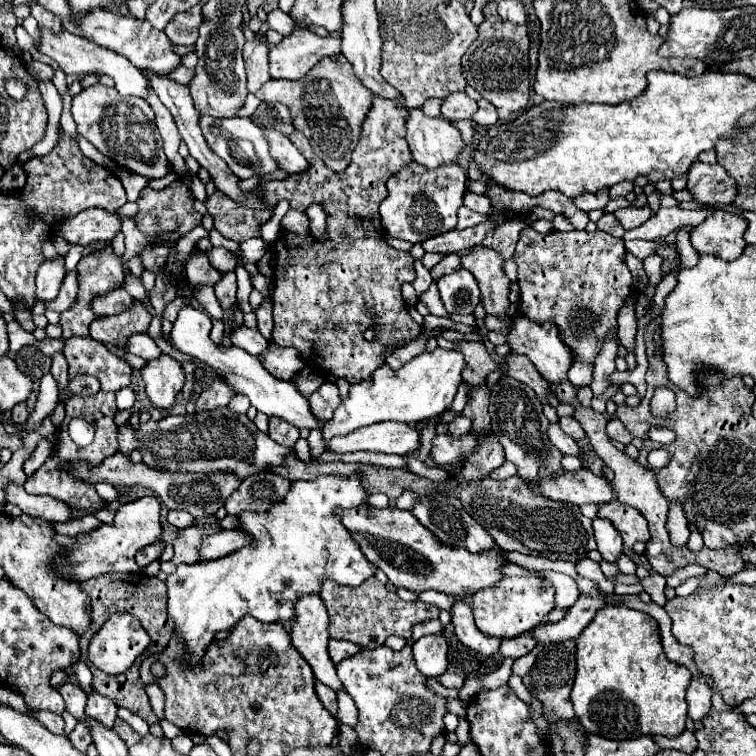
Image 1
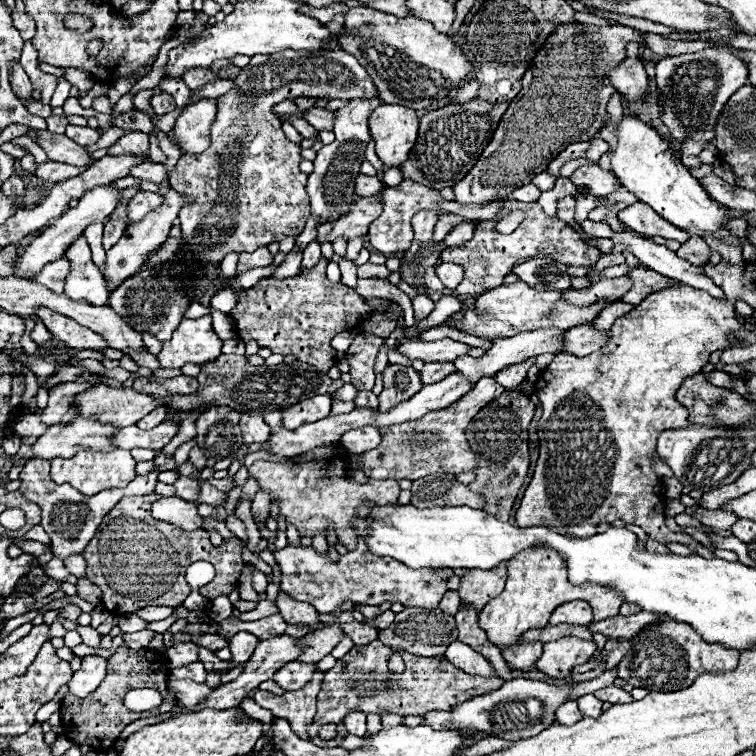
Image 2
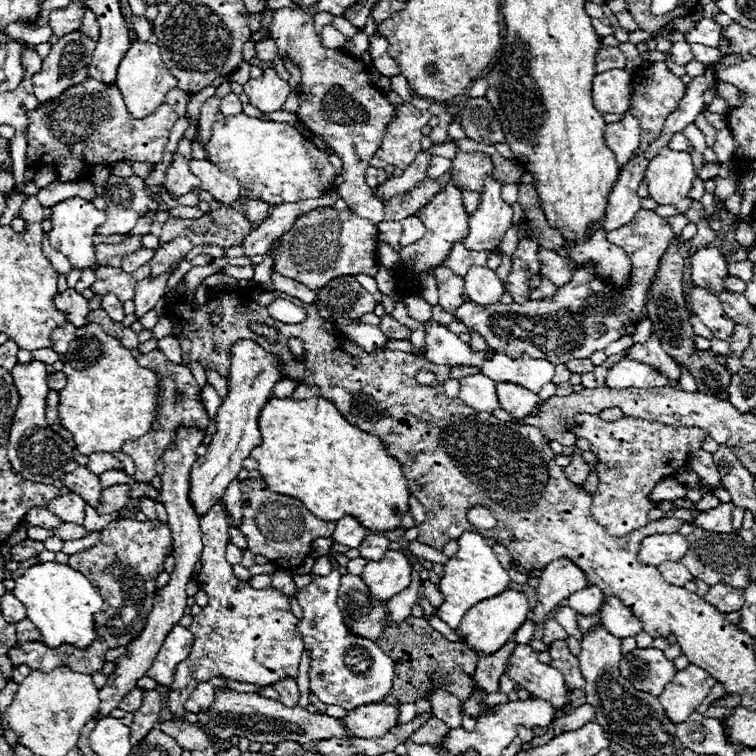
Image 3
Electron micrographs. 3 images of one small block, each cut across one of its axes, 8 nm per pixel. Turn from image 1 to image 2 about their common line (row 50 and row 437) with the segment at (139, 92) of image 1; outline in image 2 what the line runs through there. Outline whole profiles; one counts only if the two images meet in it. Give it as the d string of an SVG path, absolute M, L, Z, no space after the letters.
M74 416L68 424L56 424L38 438L34 448L34 458L68 458L76 456L80 448L116 448L112 436L118 432L116 426L104 424L100 420Z

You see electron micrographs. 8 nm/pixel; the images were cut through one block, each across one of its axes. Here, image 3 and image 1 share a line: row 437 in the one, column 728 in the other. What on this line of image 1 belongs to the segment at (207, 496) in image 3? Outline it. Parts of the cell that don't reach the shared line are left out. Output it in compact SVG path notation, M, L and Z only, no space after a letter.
M718 210L708 216L690 234L692 246L700 254L714 254L722 260L736 260L748 242L744 240L748 222L726 210Z

